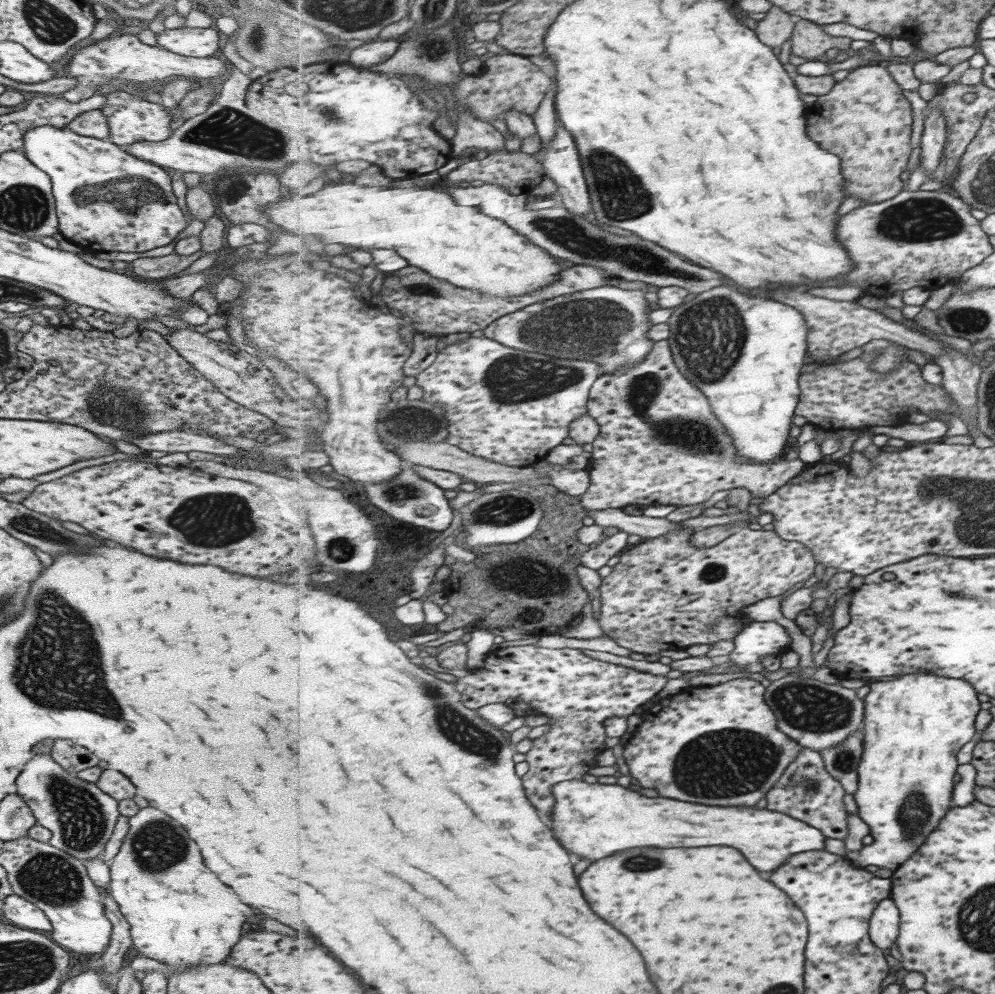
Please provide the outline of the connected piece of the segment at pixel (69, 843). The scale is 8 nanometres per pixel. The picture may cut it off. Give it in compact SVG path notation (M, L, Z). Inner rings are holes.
M33 754L14 783L15 793L23 800L36 824L51 833L49 846L81 862L99 858L119 817L117 801L99 790L95 783L81 781L67 772L49 754Z

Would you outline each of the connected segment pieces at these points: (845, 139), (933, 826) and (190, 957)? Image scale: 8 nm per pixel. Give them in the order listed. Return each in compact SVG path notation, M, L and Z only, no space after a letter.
M874 63L850 71L847 77L838 81L829 94L821 95L810 107L807 122L811 140L819 142L819 146L827 146L827 150L843 158L843 174L847 174L847 197L859 198L867 205L877 204L891 200L905 190L907 185L903 183L901 174L907 170L913 152L913 108L909 98L903 94L901 86L889 74L887 67Z
M909 674L899 680L879 681L871 686L863 699L866 702L863 732L864 753L858 768L859 790L854 799L860 818L871 827L874 840L861 852L847 852L846 858L856 867L881 866L893 872L927 842L929 834L935 832L941 820L951 811L958 774L958 752L971 740L975 726L975 714L979 710L975 690L965 680L941 678L931 674Z
M141 808L129 818L127 834L123 836L119 852L113 856L108 872L108 894L126 918L132 953L163 963L166 978L177 969L223 962L231 947L240 939L243 922L253 916L253 910L247 908L247 904L243 904L231 888L223 886L215 874L203 866L201 854L185 830L155 808Z

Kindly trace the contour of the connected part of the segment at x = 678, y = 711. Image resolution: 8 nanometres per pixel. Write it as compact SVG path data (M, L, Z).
M737 678L708 687L689 686L684 690L685 694L661 699L644 712L641 725L624 747L623 757L632 780L643 788L659 790L661 796L683 802L709 806L755 806L767 796L804 749L802 744L779 730L778 715L769 704L765 704L765 690L767 688L760 681Z

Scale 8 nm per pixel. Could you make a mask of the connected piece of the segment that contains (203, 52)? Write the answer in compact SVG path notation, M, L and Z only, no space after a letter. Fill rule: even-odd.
M181 27L164 29L155 42L162 49L191 58L211 57L219 48L222 36L214 27Z

